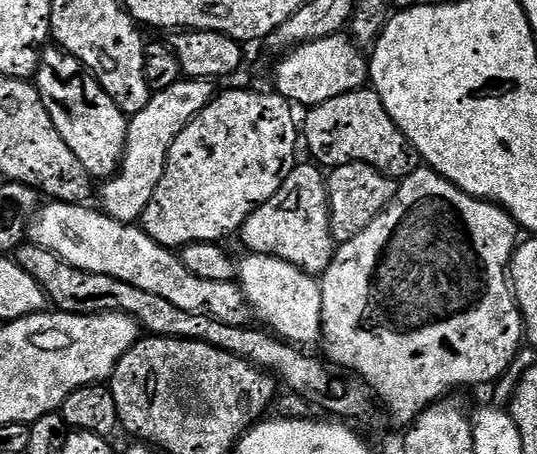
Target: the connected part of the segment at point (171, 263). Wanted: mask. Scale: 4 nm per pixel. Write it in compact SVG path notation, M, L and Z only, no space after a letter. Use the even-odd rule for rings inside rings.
M44 203L31 224L30 243L57 254L57 258L77 270L129 282L129 286L149 290L149 294L157 294L157 298L181 306L181 310L203 312L226 324L246 325L250 321L247 319L252 319L252 309L238 283L197 278L197 274L190 272L172 249L162 248L142 227L122 224L98 207L91 207L87 204Z

